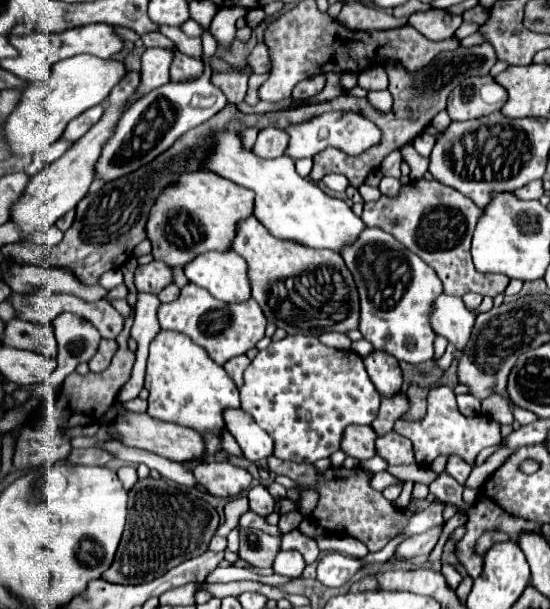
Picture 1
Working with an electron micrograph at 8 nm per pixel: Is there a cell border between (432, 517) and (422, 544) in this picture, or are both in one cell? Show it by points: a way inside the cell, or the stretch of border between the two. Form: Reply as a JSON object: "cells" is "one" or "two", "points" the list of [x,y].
{"cells":"two","points":[[407,537],[418,535],[424,533],[425,531],[431,530],[432,528],[443,526]]}

